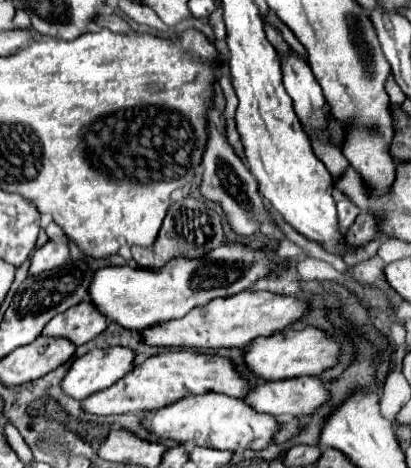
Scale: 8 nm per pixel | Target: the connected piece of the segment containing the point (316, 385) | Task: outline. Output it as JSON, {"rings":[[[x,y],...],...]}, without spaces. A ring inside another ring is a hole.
{"rings":[[[299,376],[289,380],[261,382],[251,392],[247,392],[245,402],[257,412],[271,416],[291,414],[291,416],[309,416],[317,406],[327,400],[327,392],[319,378]]]}

